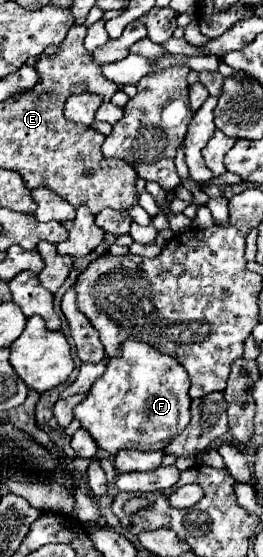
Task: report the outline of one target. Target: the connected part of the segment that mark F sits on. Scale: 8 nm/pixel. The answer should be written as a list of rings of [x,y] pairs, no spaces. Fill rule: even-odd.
[[[128,340],[122,356],[108,360],[106,372],[94,382],[88,396],[74,408],[74,418],[90,432],[96,444],[110,456],[124,448],[164,450],[190,422],[190,380],[186,370],[150,344]]]

